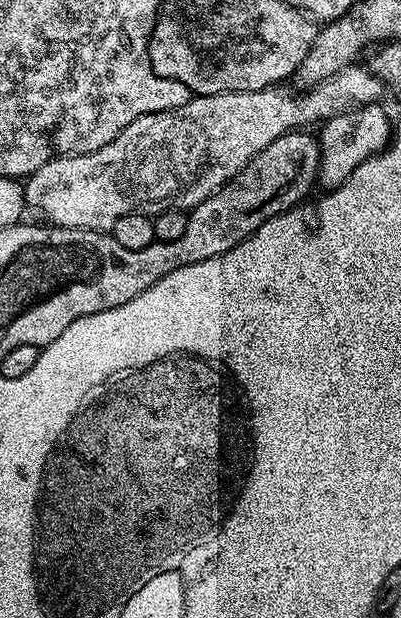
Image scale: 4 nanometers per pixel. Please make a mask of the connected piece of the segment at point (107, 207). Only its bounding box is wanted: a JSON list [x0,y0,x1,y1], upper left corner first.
[25,65,384,232]

